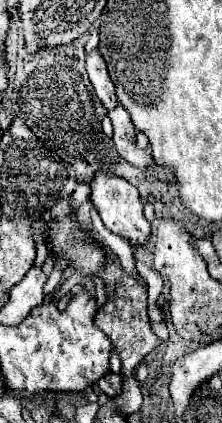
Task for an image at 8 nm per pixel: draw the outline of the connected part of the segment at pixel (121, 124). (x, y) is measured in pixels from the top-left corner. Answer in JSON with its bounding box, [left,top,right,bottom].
[108,105,172,181]

